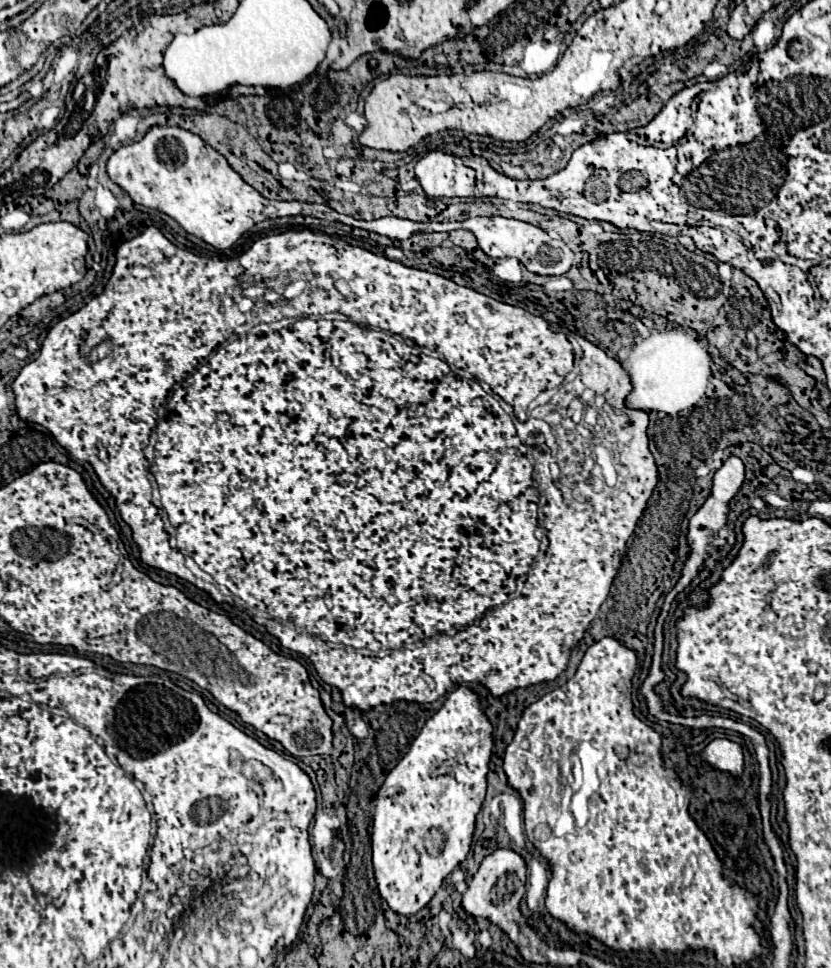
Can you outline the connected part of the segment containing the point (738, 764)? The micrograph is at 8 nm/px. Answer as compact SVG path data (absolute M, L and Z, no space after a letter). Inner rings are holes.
M714 739L703 749L704 761L716 771L728 773L734 781L740 779L744 771L742 745L730 739Z

